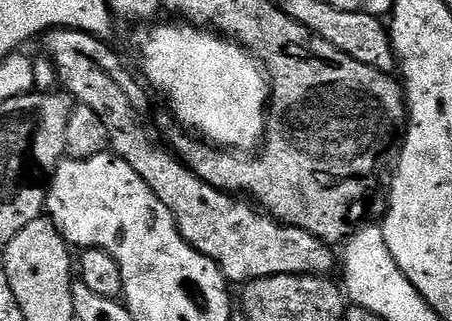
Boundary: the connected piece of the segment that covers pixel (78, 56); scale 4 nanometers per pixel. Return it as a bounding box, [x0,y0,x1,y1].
[44,29,336,283]

